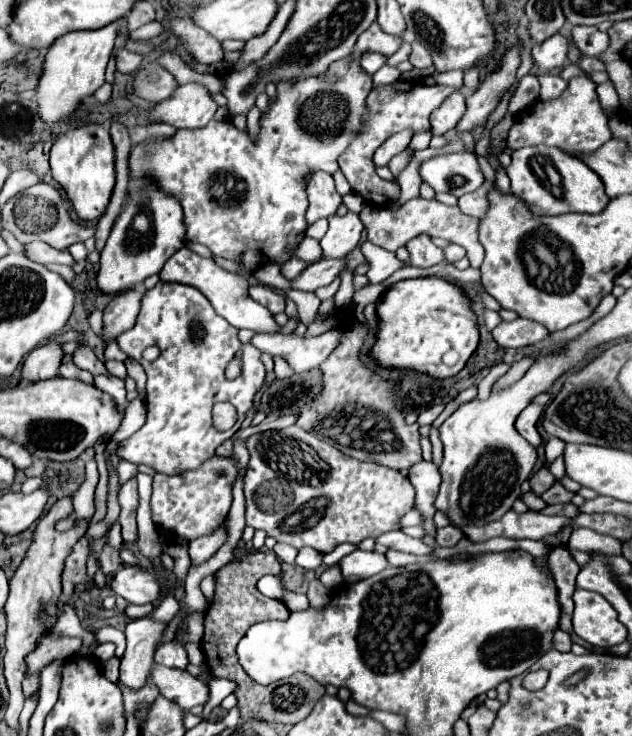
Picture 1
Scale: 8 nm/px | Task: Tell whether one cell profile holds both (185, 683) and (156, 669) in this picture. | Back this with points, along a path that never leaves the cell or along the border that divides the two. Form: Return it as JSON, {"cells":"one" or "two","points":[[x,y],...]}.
{"cells":"one","points":[[171,681]]}

